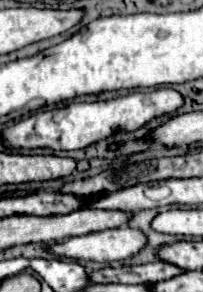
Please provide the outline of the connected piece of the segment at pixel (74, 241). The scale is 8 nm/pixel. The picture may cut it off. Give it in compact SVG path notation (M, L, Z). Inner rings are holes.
M120 226L116 230L102 230L80 238L68 238L64 242L52 244L50 252L56 256L68 256L76 260L122 262L142 252L146 244L148 238L142 230Z

